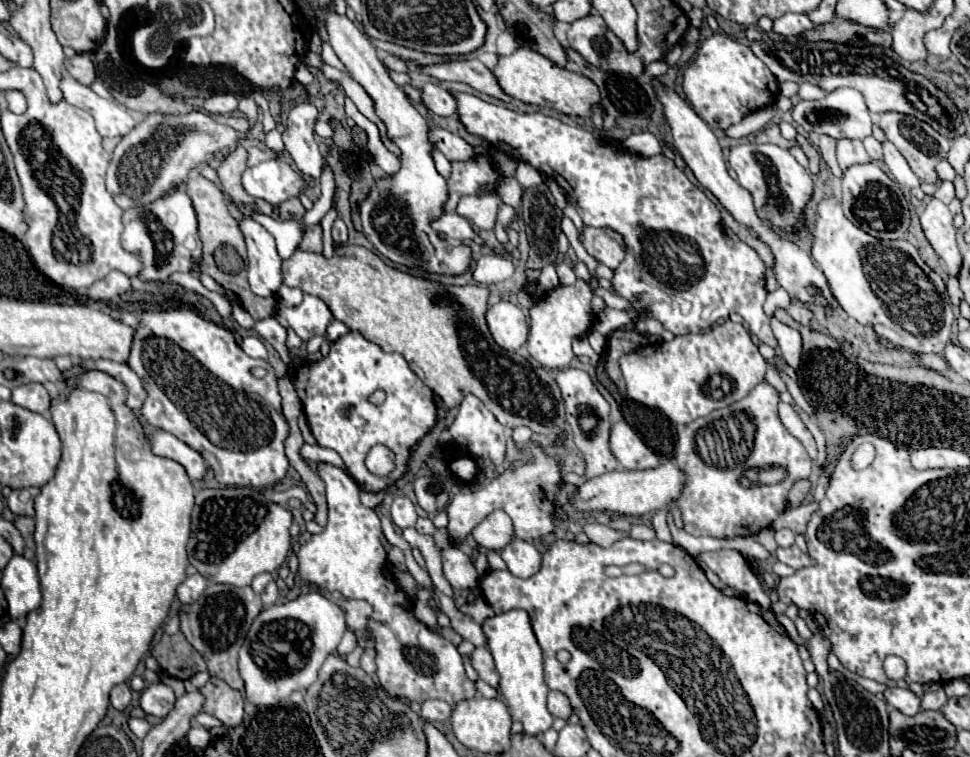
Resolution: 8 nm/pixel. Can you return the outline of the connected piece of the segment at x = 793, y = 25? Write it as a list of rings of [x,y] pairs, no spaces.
[[[784,14],[774,20],[774,32],[782,36],[798,36],[804,30],[810,30],[814,24],[808,20],[806,14]]]

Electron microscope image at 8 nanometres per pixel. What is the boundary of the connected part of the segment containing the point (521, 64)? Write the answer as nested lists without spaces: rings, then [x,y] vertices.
[[[518,48],[508,56],[498,56],[498,64],[492,68],[492,74],[496,74],[500,88],[508,96],[522,100],[526,104],[558,110],[566,116],[590,118],[592,104],[600,102],[600,92],[592,80],[556,66],[552,60],[544,58],[542,54],[536,54],[530,48]]]

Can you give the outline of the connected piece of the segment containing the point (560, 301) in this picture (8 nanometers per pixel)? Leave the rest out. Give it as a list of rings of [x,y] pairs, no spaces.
[[[578,280],[574,286],[558,286],[552,292],[548,292],[546,298],[536,300],[536,304],[530,308],[530,334],[528,334],[528,352],[530,356],[544,368],[550,370],[564,370],[568,368],[570,360],[574,358],[572,352],[572,338],[582,336],[590,330],[594,314],[590,310],[592,300],[592,288],[590,284]]]

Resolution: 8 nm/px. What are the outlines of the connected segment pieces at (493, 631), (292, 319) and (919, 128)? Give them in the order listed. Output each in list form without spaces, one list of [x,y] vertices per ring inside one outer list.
[[[510,610],[510,612],[498,614],[494,618],[488,618],[482,628],[488,636],[488,648],[494,656],[496,670],[500,674],[498,692],[500,692],[502,700],[508,704],[512,720],[522,722],[526,734],[542,736],[552,726],[554,716],[546,708],[548,686],[544,682],[542,650],[532,632],[528,614],[524,610]]]
[[[304,296],[304,302],[298,308],[276,306],[274,318],[278,318],[280,324],[290,326],[304,342],[314,334],[324,334],[330,320],[334,320],[328,306],[322,306],[322,300],[316,296]]]
[[[884,112],[880,116],[878,122],[880,130],[886,134],[886,138],[900,150],[900,154],[906,158],[906,162],[910,164],[912,172],[922,180],[922,182],[936,182],[936,164],[948,156],[950,150],[950,142],[948,138],[944,138],[942,134],[938,134],[930,124],[926,124],[924,120],[918,120],[916,116],[908,116],[908,114],[900,114],[900,112]]]

